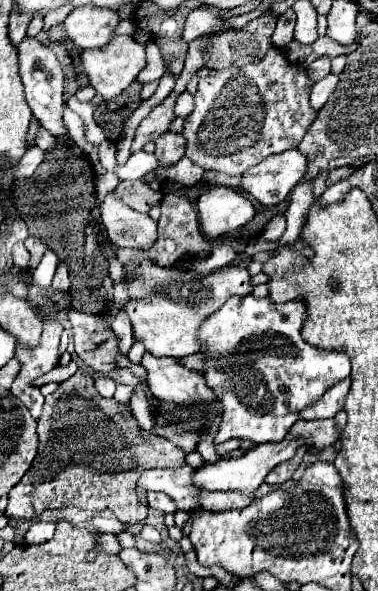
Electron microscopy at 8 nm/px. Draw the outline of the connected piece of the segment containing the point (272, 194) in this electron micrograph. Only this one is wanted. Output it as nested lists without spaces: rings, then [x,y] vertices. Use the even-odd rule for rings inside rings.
[[[298,149],[266,157],[242,175],[242,189],[262,205],[282,203],[306,171],[306,155]]]

